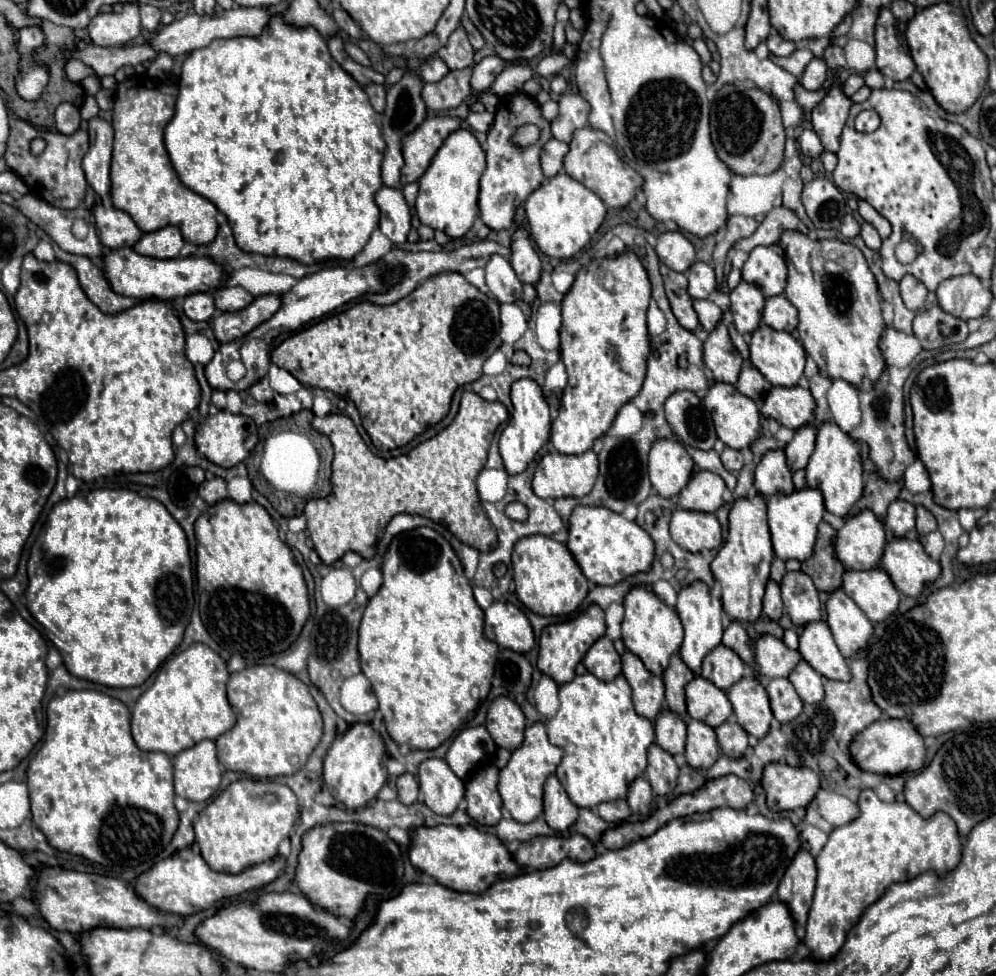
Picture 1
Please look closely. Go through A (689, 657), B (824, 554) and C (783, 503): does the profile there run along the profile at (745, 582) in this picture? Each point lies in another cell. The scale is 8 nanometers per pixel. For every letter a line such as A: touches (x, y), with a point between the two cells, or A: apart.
A: touches (722, 607)
B: apart
C: touches (768, 526)

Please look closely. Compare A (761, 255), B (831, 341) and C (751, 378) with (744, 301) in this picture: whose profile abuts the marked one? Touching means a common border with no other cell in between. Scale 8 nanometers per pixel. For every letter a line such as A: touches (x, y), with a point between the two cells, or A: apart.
A: touches (755, 286)
B: apart
C: apart

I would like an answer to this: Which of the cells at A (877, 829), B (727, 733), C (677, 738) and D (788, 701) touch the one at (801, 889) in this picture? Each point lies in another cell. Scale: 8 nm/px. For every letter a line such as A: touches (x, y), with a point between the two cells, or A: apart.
A: touches (813, 891)
B: apart
C: apart
D: apart

